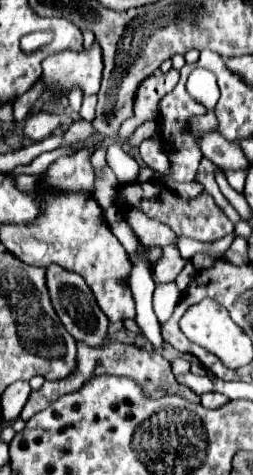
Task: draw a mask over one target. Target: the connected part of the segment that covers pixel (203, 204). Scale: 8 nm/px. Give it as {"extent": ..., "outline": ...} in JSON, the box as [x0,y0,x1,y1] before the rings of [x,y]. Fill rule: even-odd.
{"extent":[117,183,235,241],"outline":[[[127,183],[127,185],[119,185],[117,191],[117,201],[121,205],[121,213],[127,209],[139,209],[145,215],[149,215],[151,219],[159,219],[165,221],[179,237],[191,237],[197,241],[217,241],[225,235],[229,235],[235,225],[227,219],[227,215],[215,205],[213,197],[209,193],[201,193],[193,199],[185,199],[179,197],[177,193],[173,193],[167,185],[163,183]]]}

